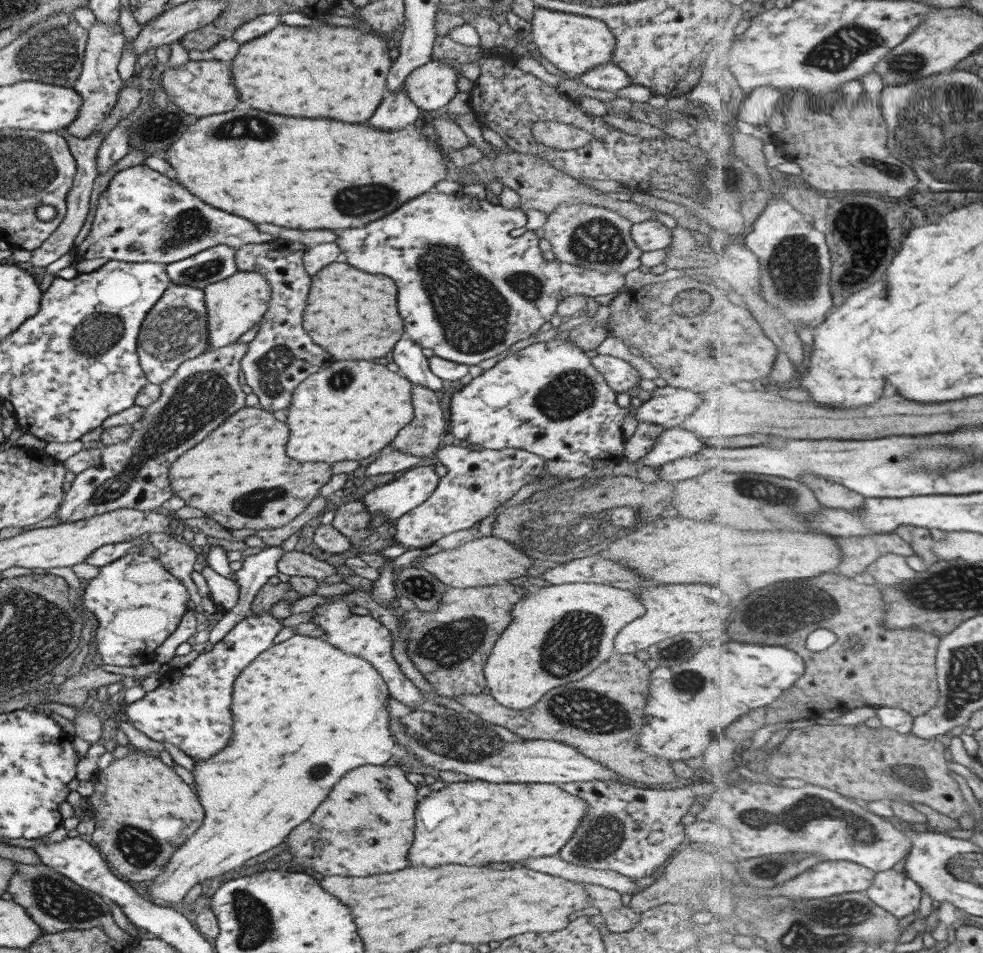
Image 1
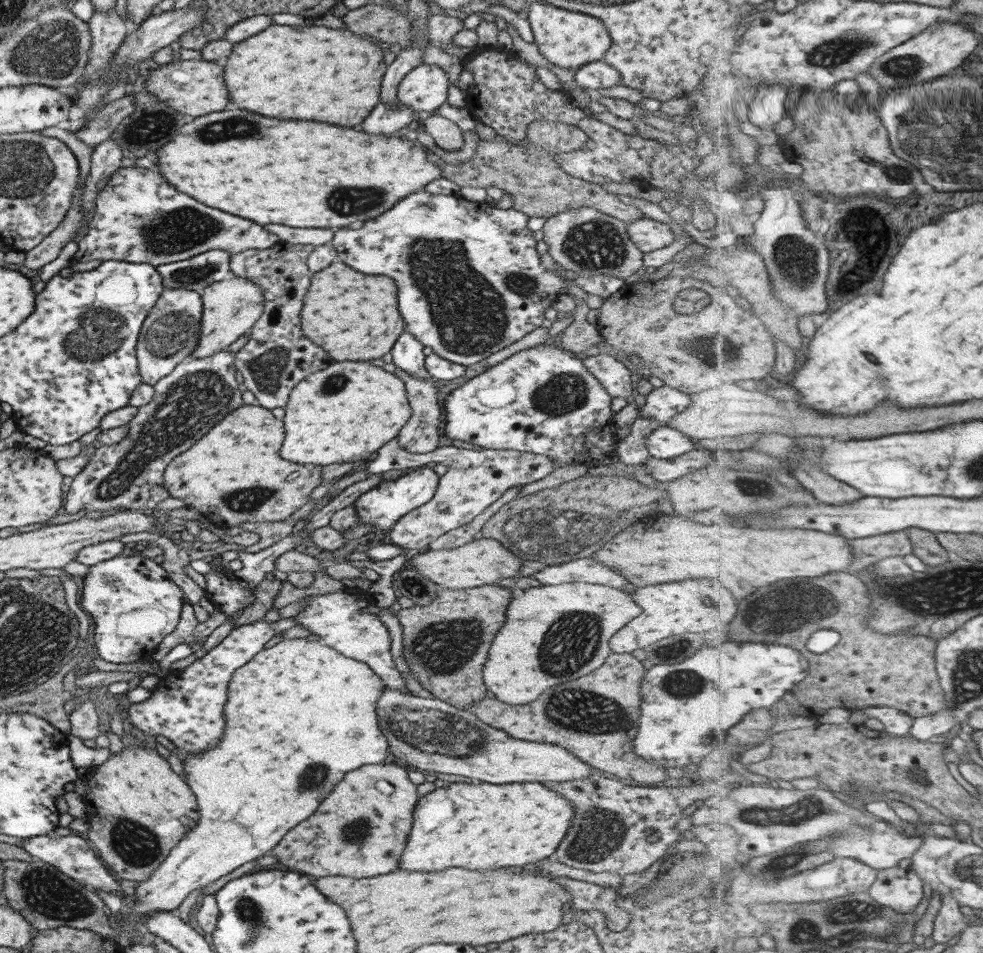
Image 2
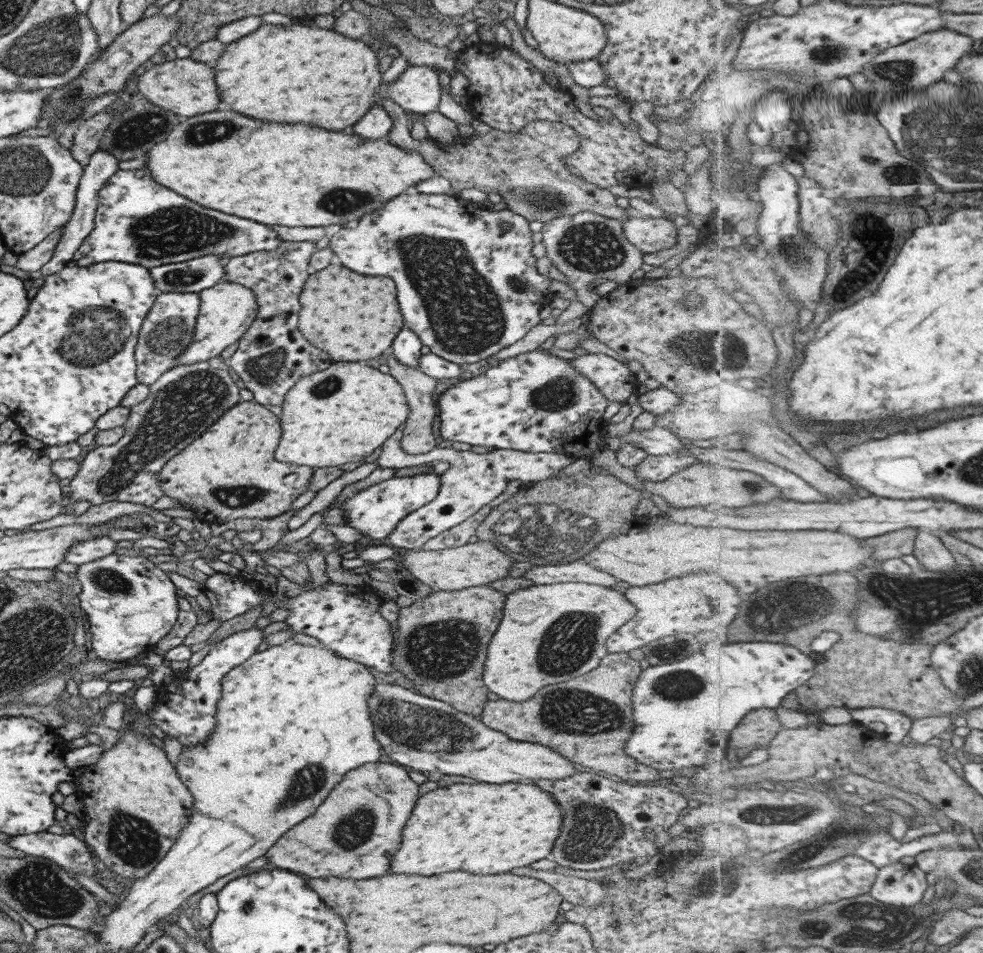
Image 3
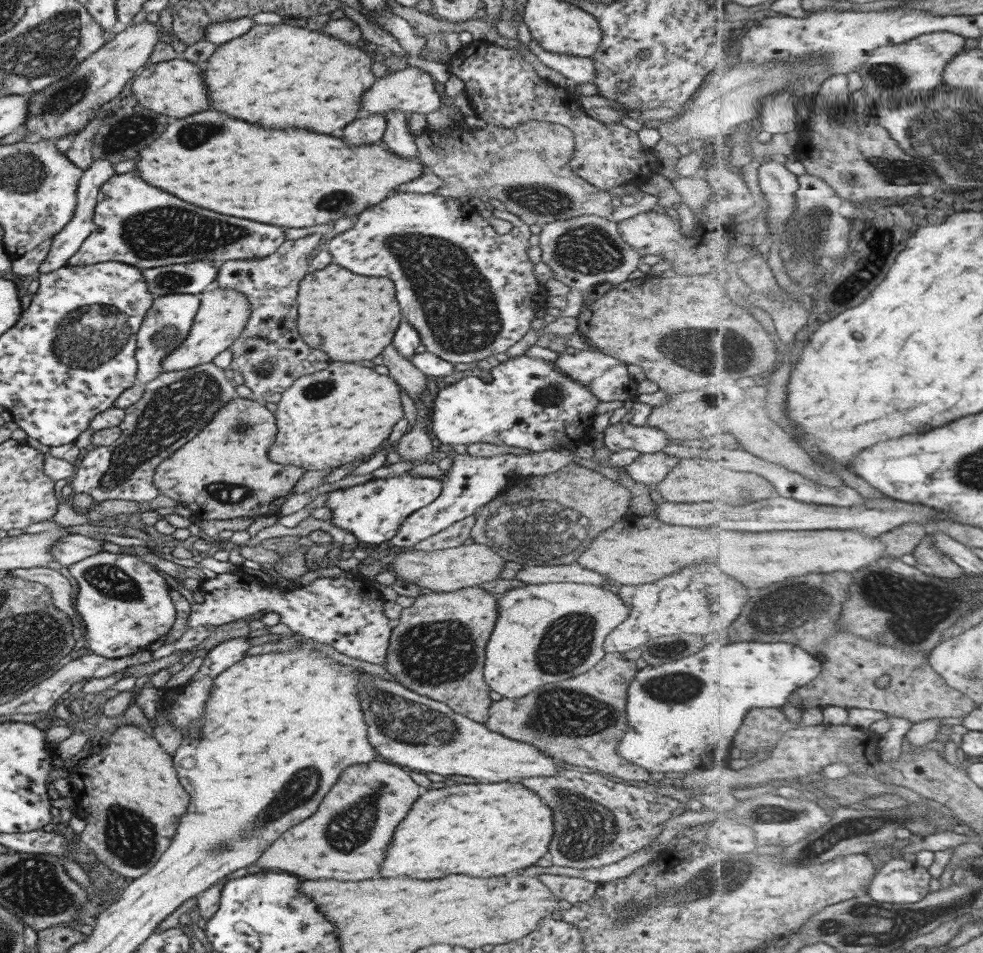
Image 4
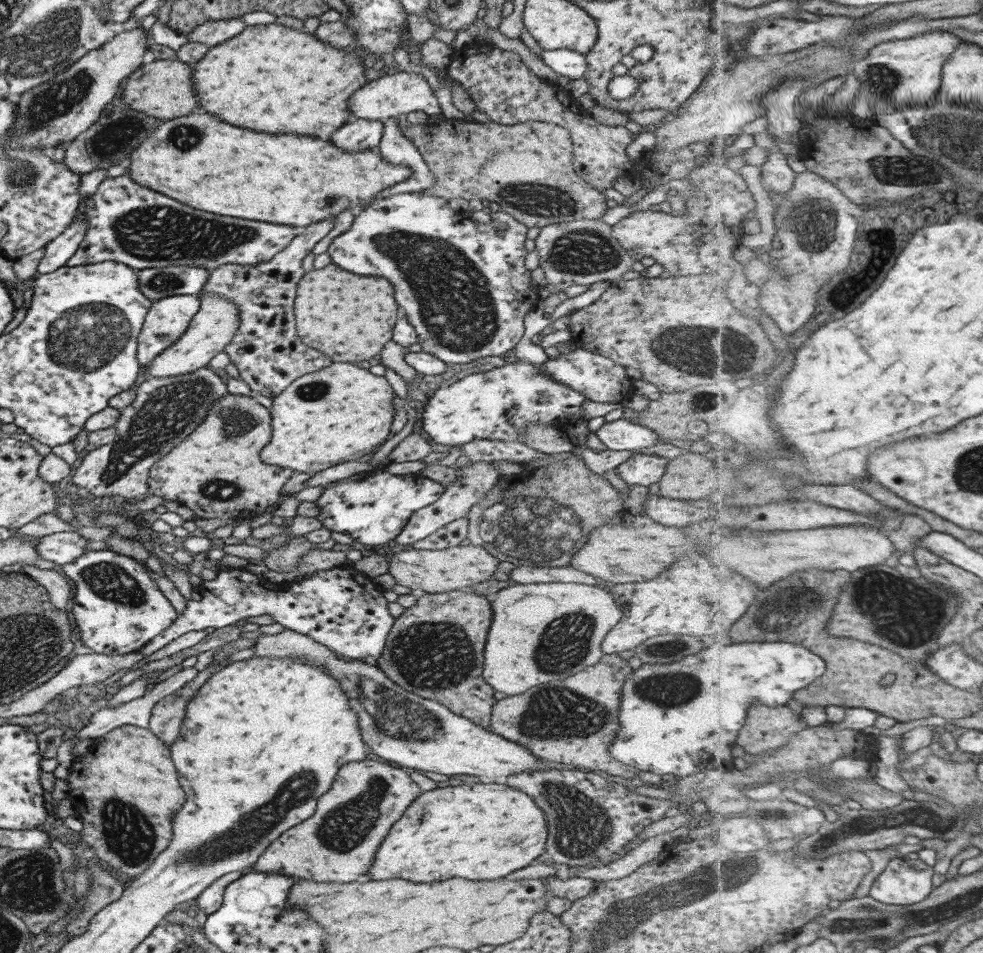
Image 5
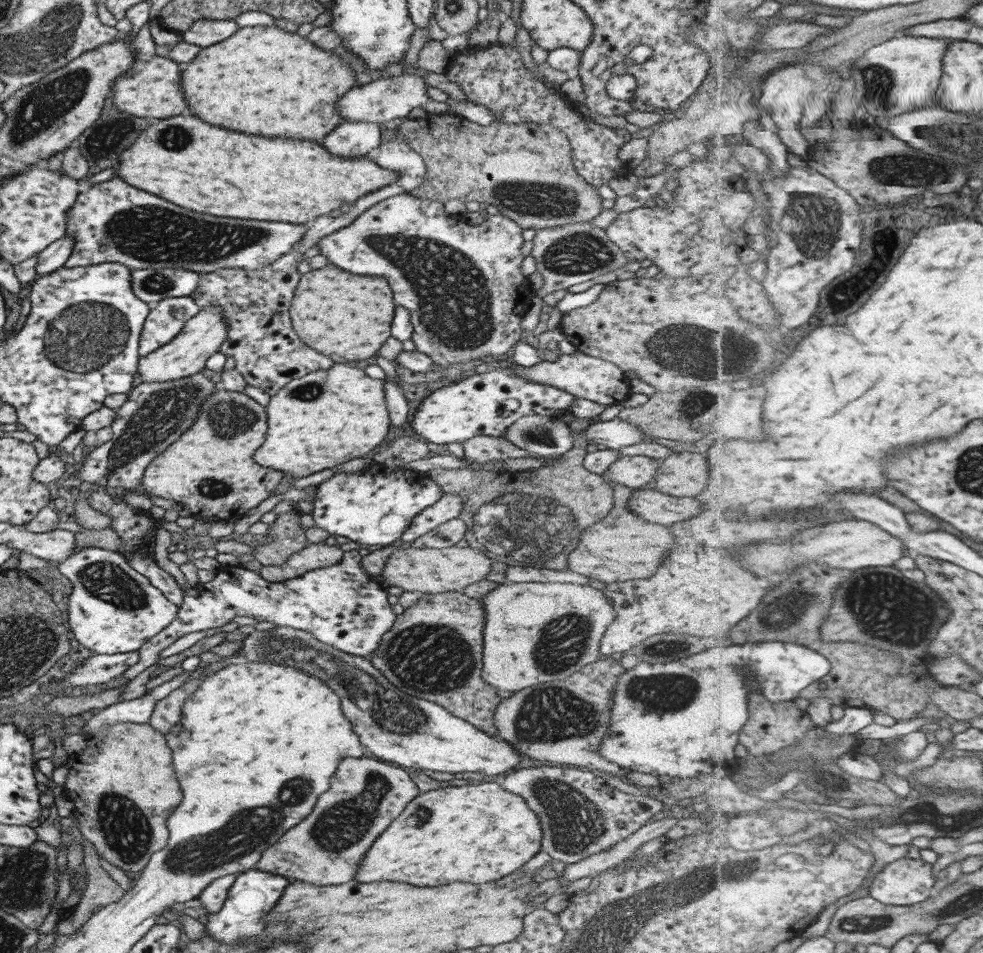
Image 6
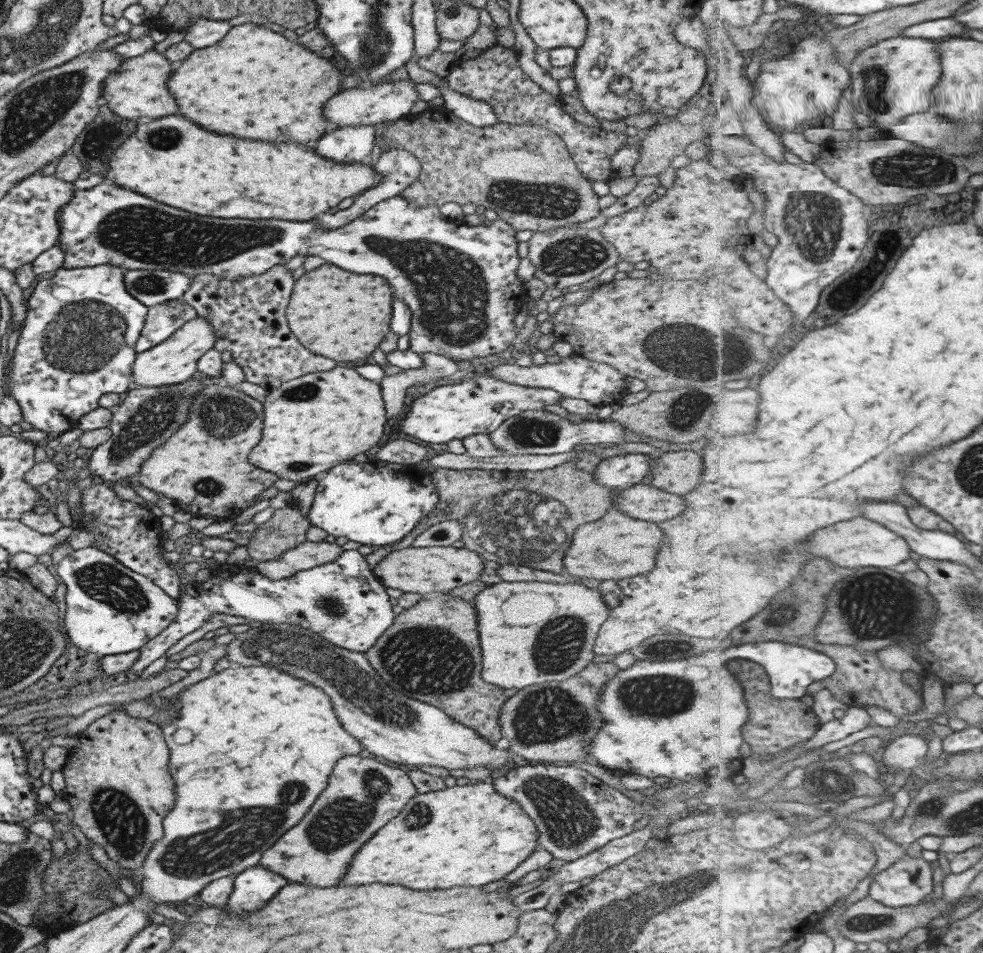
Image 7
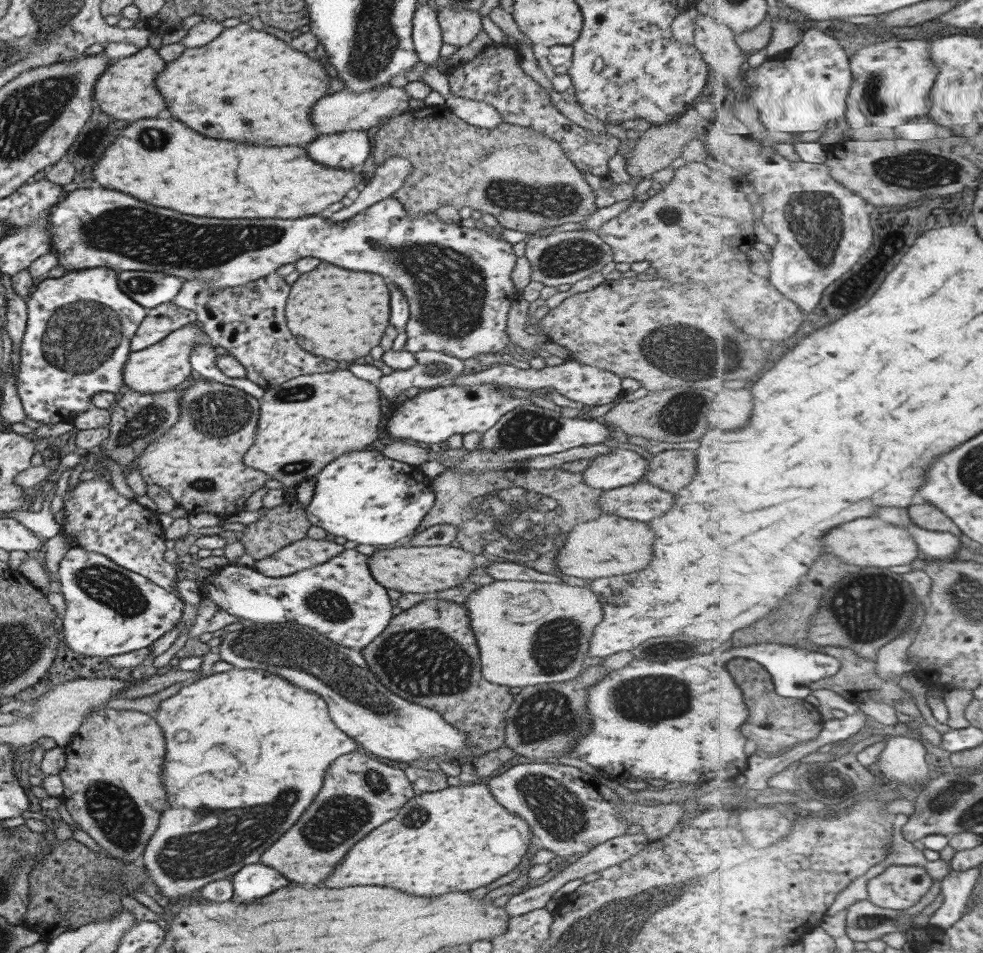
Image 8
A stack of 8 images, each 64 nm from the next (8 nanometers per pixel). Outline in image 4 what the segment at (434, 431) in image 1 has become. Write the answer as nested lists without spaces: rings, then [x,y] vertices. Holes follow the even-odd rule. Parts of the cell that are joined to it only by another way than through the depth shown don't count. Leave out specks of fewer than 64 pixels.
[[[388,344],[382,352],[382,360],[384,366],[388,366],[389,374],[401,388],[406,390],[406,394],[414,401],[418,409],[418,421],[406,436],[397,444],[397,452],[399,452],[401,460],[418,463],[427,455],[434,453],[433,436],[428,434],[428,420],[430,409],[427,409],[420,396],[426,390],[430,377],[426,376],[421,370],[418,370],[408,359],[405,359],[397,348],[392,344]]]

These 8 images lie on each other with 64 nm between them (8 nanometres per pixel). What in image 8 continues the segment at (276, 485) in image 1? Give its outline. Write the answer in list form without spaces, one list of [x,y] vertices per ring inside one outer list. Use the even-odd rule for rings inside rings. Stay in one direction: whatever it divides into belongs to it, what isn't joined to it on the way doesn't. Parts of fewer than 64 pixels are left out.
[[[198,379],[186,388],[179,404],[179,419],[151,443],[148,443],[136,460],[136,466],[146,484],[157,484],[167,490],[177,504],[189,515],[212,512],[220,517],[244,510],[246,500],[253,492],[270,480],[261,470],[252,470],[242,464],[242,456],[248,452],[256,438],[259,418],[259,400],[234,386]]]

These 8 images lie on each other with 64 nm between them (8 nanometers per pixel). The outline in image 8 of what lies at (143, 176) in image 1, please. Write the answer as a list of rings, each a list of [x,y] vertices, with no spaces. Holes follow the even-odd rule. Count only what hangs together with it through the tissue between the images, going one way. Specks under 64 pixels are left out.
[[[94,185],[90,188],[78,188],[70,191],[65,199],[54,204],[50,207],[49,217],[47,218],[47,229],[51,232],[51,245],[49,248],[50,253],[56,253],[58,257],[58,263],[62,266],[66,272],[83,269],[96,269],[99,267],[107,267],[108,269],[114,269],[114,271],[145,271],[145,272],[158,272],[168,274],[170,276],[182,278],[184,281],[194,280],[198,278],[198,281],[204,281],[208,283],[207,286],[218,289],[228,289],[230,287],[240,287],[248,285],[248,282],[260,280],[260,278],[268,277],[270,273],[276,271],[281,266],[290,263],[296,263],[297,260],[302,258],[309,258],[314,256],[323,262],[330,262],[330,264],[336,264],[336,266],[344,266],[348,270],[366,270],[366,272],[374,272],[374,274],[380,274],[380,276],[388,276],[392,282],[398,282],[396,286],[400,286],[402,294],[408,298],[408,304],[410,306],[410,318],[406,324],[406,336],[407,341],[404,346],[404,350],[408,352],[416,353],[420,350],[435,350],[436,352],[444,352],[444,354],[452,355],[456,358],[466,360],[467,358],[473,358],[478,354],[495,353],[500,354],[500,351],[511,341],[509,340],[506,328],[508,328],[508,311],[513,306],[513,302],[518,300],[521,296],[516,290],[512,280],[511,273],[516,264],[517,257],[512,250],[512,244],[508,243],[502,238],[503,226],[497,225],[492,228],[491,231],[484,231],[482,229],[467,228],[461,224],[448,224],[440,221],[435,212],[429,212],[423,214],[418,218],[411,218],[406,214],[403,206],[399,200],[390,196],[384,200],[376,202],[372,206],[365,208],[362,212],[355,214],[347,221],[333,223],[329,221],[325,214],[312,215],[297,219],[279,219],[279,218],[261,218],[252,220],[216,220],[216,218],[196,218],[196,216],[184,216],[180,212],[174,212],[174,210],[166,210],[166,208],[156,208],[156,206],[150,206],[146,202],[140,202],[128,194],[120,194],[116,190],[108,190],[103,186]]]

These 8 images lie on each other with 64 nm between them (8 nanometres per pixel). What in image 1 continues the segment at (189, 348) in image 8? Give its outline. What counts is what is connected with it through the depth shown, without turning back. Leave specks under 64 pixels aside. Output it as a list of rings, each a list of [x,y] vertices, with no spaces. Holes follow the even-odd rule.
[[[236,272],[232,276],[206,286],[204,303],[208,313],[208,350],[228,346],[259,324],[268,310],[272,289],[264,275],[252,272]]]

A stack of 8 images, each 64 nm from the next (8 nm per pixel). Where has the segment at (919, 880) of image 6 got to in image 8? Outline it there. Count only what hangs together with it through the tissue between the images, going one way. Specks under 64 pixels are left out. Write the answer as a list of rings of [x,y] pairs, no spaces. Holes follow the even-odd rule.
[[[892,865],[868,883],[869,899],[882,908],[908,910],[934,886],[934,878],[920,865]]]

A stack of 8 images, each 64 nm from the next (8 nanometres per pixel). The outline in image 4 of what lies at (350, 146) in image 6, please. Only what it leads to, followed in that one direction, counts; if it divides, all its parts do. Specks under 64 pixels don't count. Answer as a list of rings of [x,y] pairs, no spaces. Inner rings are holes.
[[[382,114],[366,115],[366,118],[358,118],[352,124],[344,128],[342,140],[346,144],[374,144],[381,143],[382,135],[387,127],[386,116]]]

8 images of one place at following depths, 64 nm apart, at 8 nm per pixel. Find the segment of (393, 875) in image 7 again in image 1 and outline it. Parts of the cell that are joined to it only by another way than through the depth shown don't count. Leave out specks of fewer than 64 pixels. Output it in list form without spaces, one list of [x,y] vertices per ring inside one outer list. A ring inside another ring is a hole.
[[[480,780],[454,782],[417,802],[415,835],[407,852],[410,866],[484,866],[488,862],[522,862],[526,858],[558,855],[563,844],[575,833],[576,827],[588,814],[582,799],[564,792],[558,785],[540,783],[494,784]]]

